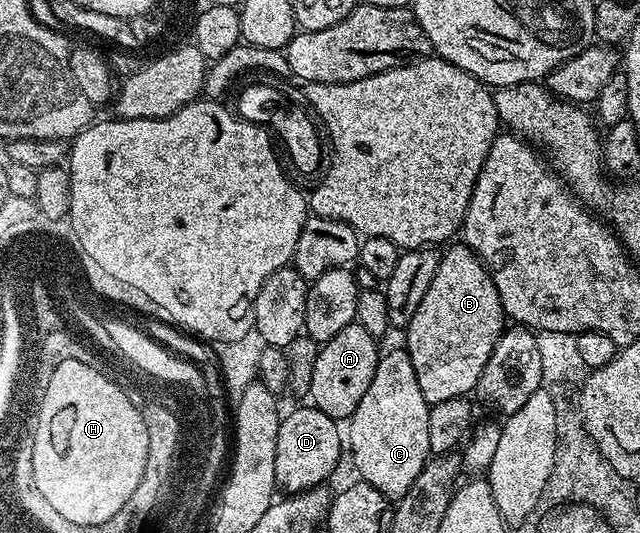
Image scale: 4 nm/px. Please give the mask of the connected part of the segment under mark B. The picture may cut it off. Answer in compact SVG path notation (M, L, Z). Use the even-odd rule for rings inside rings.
M463 244L451 246L447 247L448 251L445 249L441 253L438 272L434 272L434 280L430 280L430 288L426 288L426 296L422 296L418 312L414 312L406 327L406 349L414 364L414 372L418 375L418 388L422 388L422 396L426 396L430 404L471 395L494 346L506 329L502 300L498 296L498 288L494 288L494 280L487 266L470 247Z

